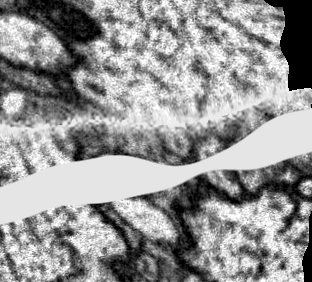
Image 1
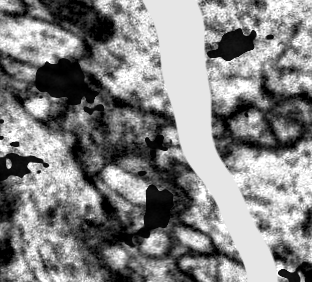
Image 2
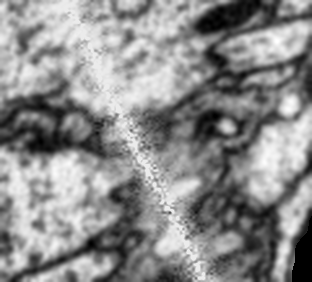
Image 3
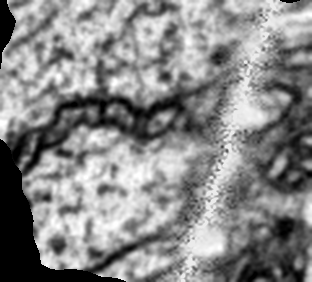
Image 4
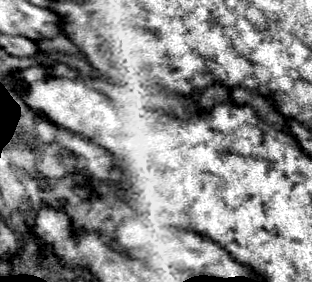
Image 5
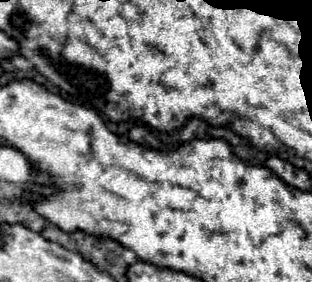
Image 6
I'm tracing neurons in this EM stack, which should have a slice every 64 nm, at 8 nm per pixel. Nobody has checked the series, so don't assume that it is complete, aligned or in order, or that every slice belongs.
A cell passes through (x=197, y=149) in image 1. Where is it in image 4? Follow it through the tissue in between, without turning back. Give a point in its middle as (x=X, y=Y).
(x=118, y=113)

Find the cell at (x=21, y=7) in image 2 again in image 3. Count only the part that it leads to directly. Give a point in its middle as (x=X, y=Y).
(x=291, y=4)

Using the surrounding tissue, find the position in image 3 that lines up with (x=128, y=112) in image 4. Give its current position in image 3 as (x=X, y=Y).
(x=90, y=116)

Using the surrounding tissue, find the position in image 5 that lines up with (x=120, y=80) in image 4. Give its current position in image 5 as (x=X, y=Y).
(x=215, y=70)

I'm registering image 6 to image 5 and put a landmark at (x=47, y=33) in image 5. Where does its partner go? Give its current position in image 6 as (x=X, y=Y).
(x=18, y=60)

